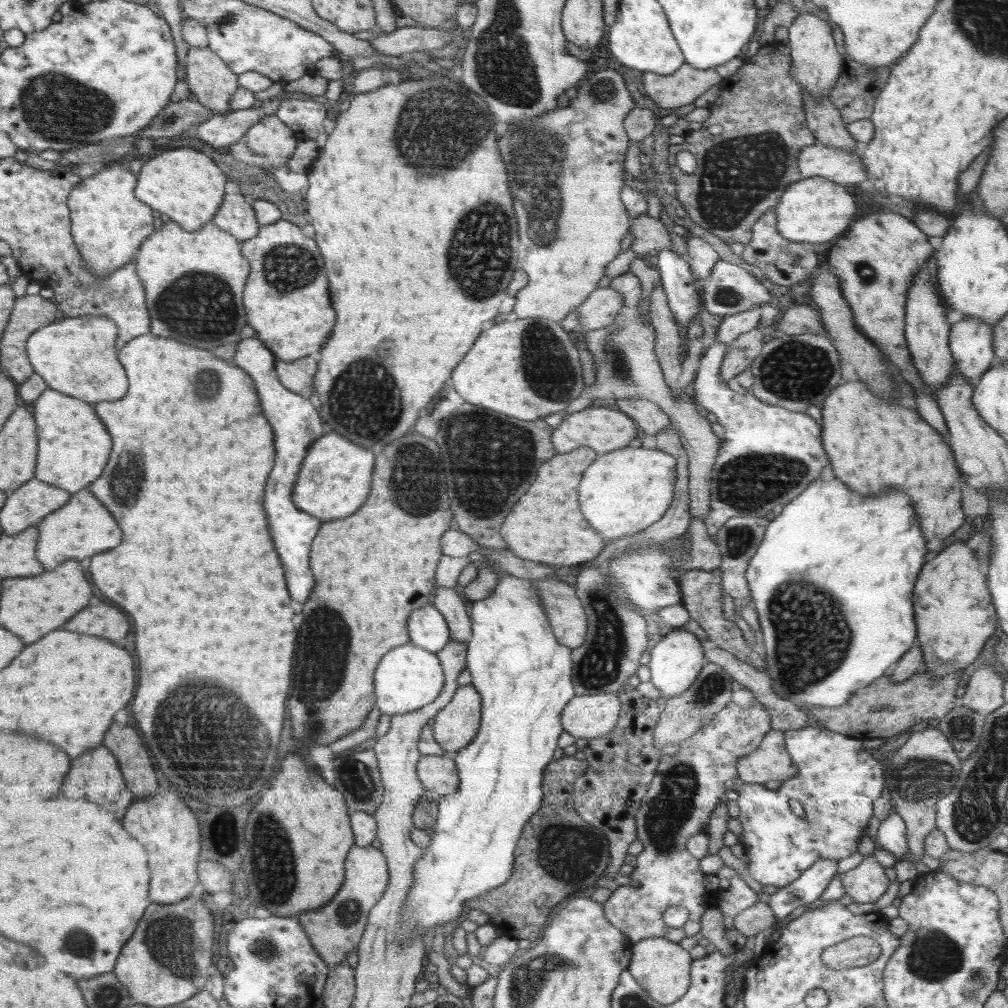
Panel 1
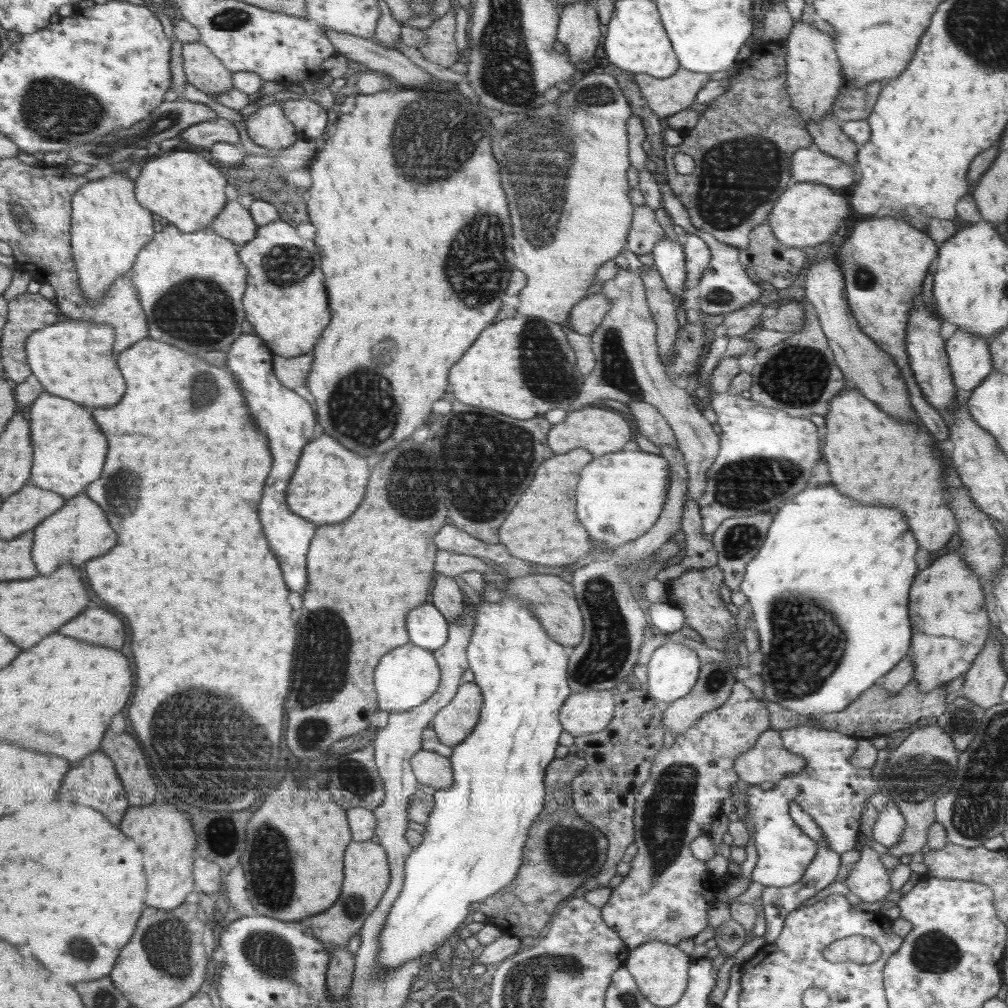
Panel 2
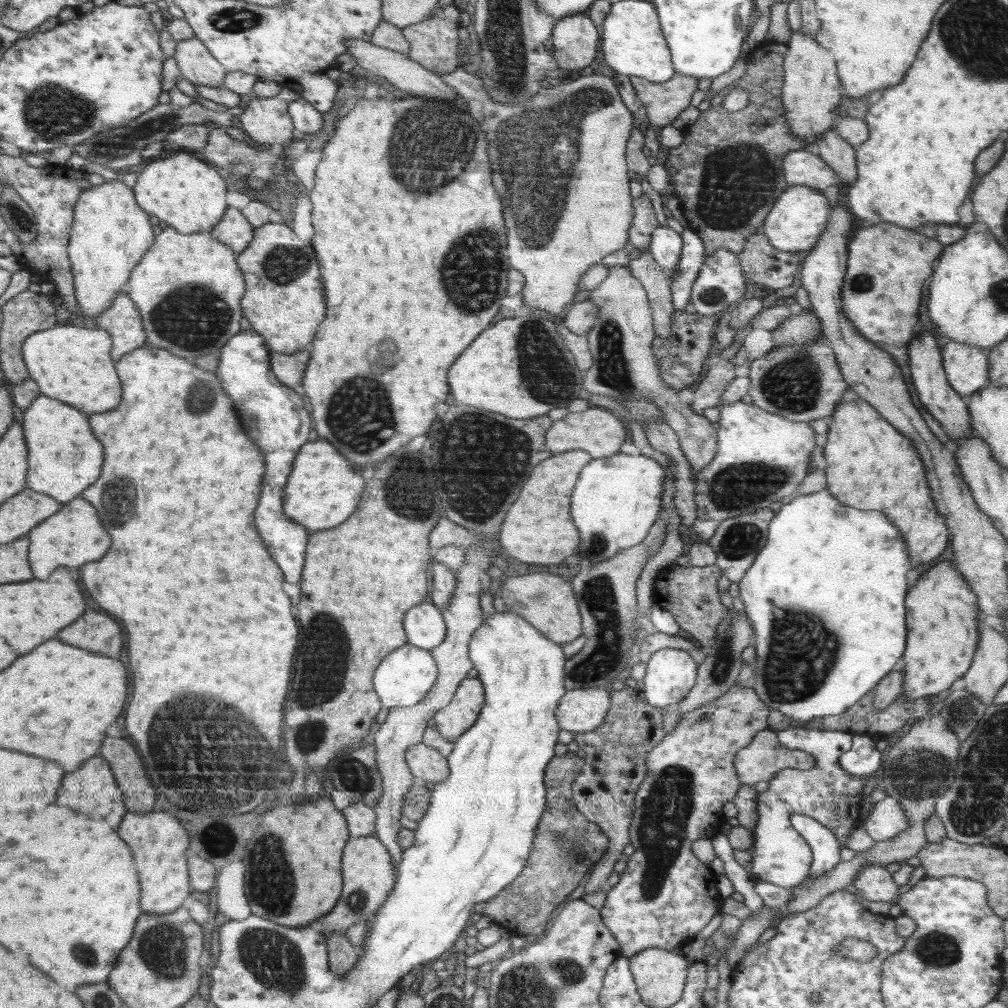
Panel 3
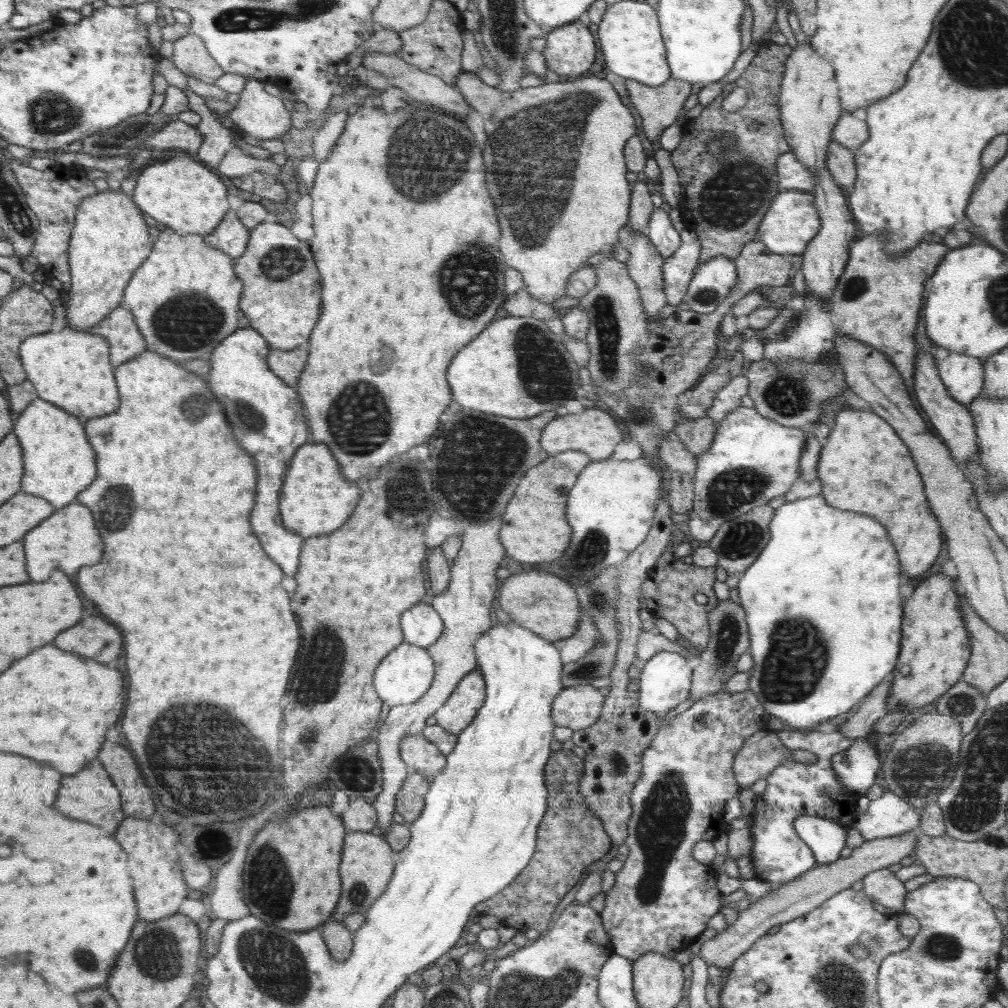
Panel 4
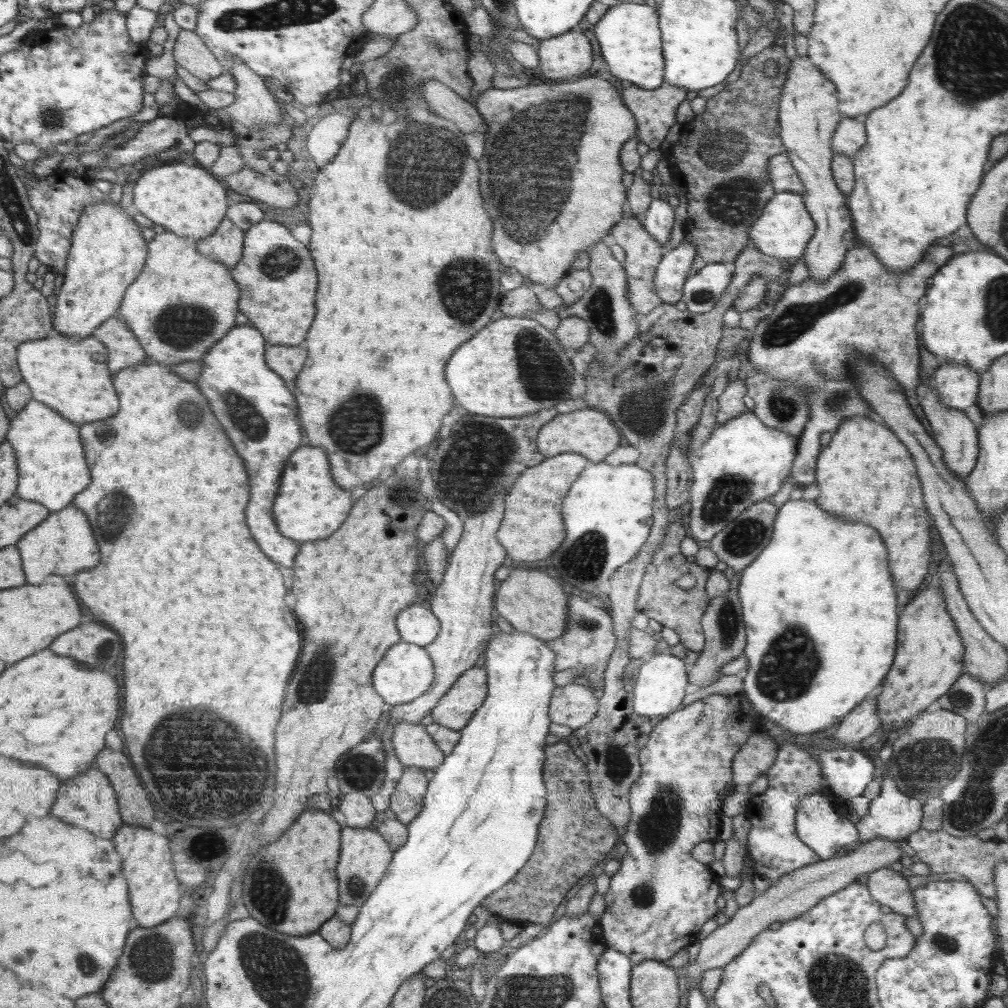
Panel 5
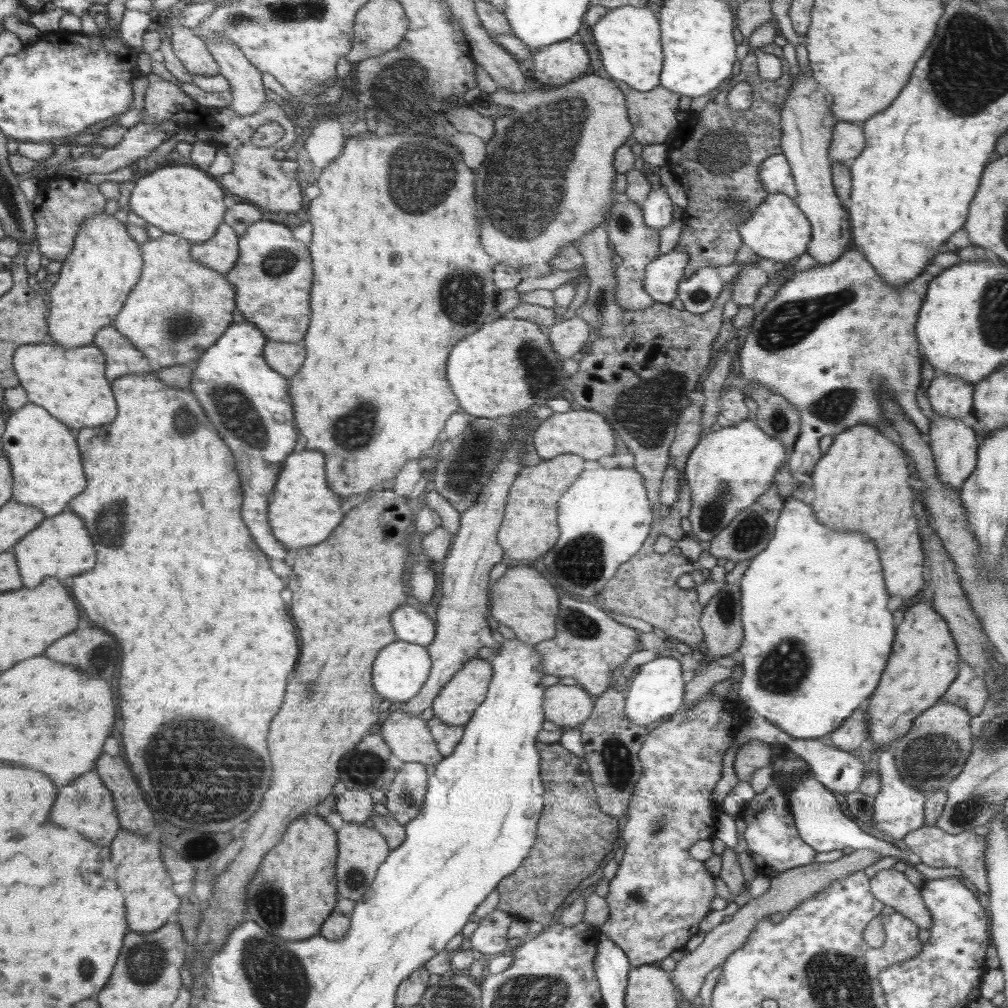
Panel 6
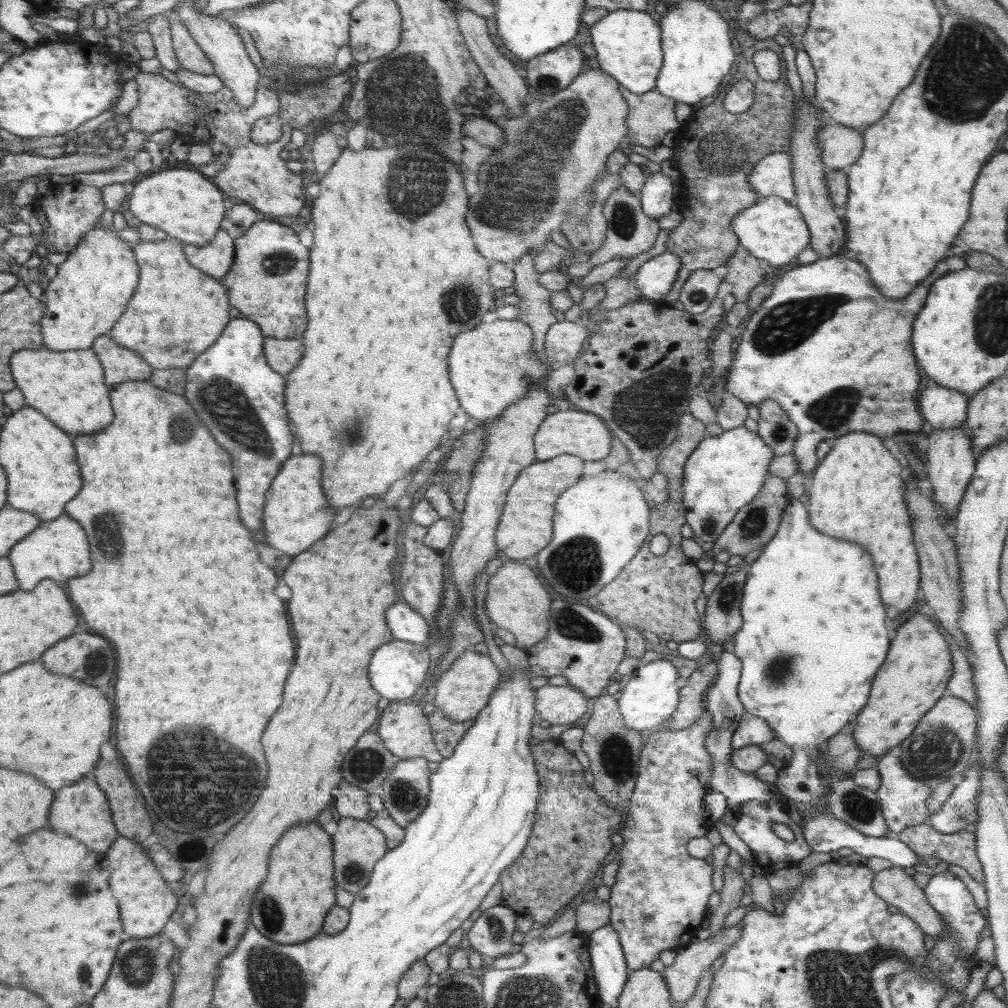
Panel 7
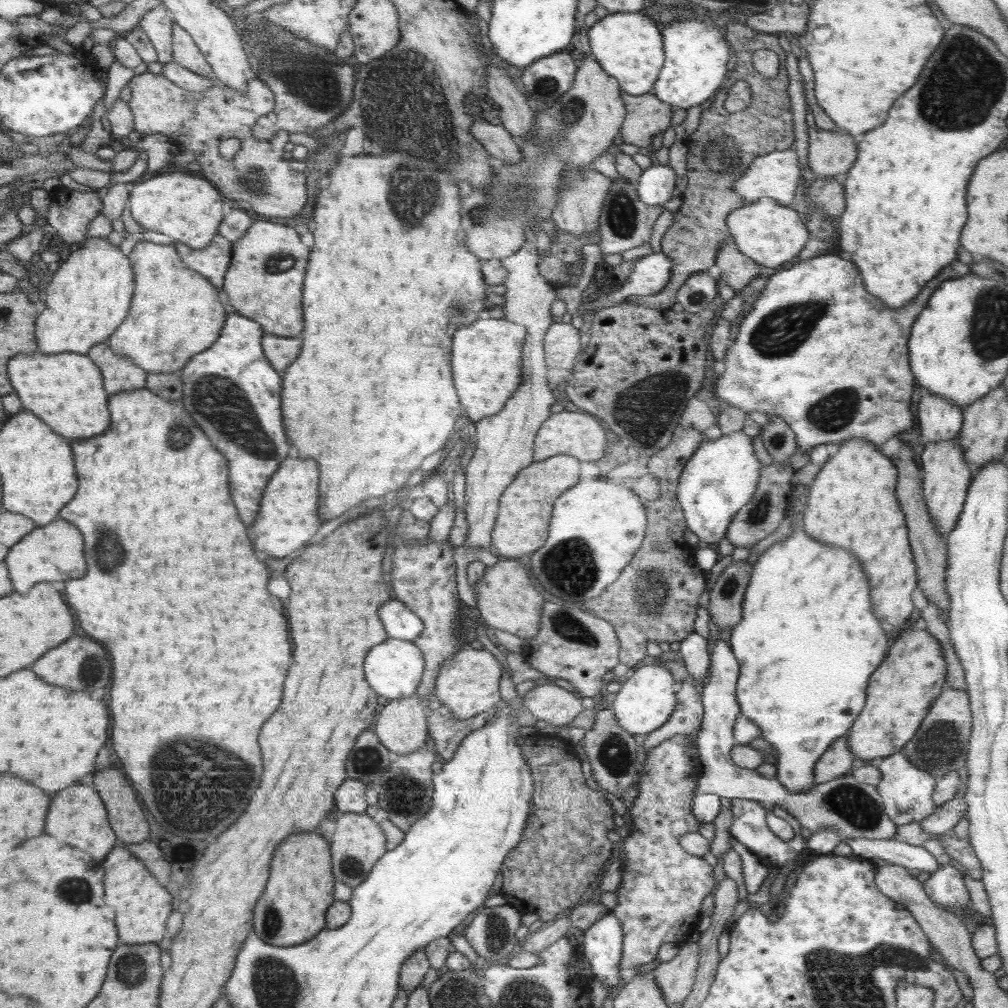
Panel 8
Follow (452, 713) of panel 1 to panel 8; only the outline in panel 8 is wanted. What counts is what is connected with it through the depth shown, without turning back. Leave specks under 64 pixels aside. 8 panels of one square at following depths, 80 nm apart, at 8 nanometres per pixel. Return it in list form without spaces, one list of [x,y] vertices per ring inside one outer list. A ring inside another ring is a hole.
[[[464,648],[456,652],[450,659],[446,660],[439,674],[439,679],[435,680],[436,694],[443,706],[452,710],[460,720],[467,720],[485,711],[496,708],[496,702],[500,700],[500,662],[485,650],[474,650],[474,648]]]

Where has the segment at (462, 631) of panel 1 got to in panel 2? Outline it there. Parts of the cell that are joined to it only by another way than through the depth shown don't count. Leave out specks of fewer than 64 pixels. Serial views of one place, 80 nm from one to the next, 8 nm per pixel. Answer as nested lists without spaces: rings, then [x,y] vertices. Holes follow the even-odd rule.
[[[436,574],[436,585],[432,589],[432,605],[443,614],[448,622],[454,623],[462,617],[463,596],[453,577]]]

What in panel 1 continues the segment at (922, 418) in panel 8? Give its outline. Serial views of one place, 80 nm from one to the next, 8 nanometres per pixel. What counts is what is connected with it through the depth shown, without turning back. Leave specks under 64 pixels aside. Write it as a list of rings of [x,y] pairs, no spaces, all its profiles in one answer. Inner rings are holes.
[[[964,317],[951,326],[949,347],[955,371],[971,384],[999,362],[993,349],[993,327],[974,317]]]

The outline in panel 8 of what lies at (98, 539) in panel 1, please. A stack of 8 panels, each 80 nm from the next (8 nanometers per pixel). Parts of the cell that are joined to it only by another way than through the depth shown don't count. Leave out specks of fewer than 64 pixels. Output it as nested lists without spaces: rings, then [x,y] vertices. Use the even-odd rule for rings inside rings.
[[[60,518],[50,524],[36,527],[8,551],[4,563],[7,564],[15,592],[22,595],[27,594],[36,583],[64,582],[70,578],[82,578],[86,574],[86,560],[80,529]]]

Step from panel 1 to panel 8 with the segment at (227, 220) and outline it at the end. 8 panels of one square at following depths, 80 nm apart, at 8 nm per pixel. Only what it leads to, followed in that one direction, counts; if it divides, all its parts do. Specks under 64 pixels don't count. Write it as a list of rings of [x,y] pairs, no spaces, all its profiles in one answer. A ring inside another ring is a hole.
[[[216,236],[211,244],[203,249],[191,249],[180,241],[173,245],[188,268],[207,277],[216,288],[223,288],[231,259],[234,258],[234,244],[224,236]]]

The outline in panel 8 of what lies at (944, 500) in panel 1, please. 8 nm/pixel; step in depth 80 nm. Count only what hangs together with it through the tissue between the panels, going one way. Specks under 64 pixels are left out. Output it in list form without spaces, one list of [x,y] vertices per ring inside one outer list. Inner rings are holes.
[[[848,439],[838,445],[839,447],[837,448],[837,451],[832,453],[828,462],[824,463],[824,466],[821,468],[816,478],[812,480],[812,483],[806,488],[808,501],[805,506],[802,520],[802,526],[805,530],[804,533],[810,534],[812,538],[820,540],[820,542],[829,547],[840,547],[842,549],[850,550],[852,554],[856,554],[856,558],[862,562],[862,568],[864,568],[866,574],[868,574],[866,578],[868,578],[868,588],[870,588],[870,600],[874,600],[874,604],[870,602],[870,608],[878,614],[877,619],[881,624],[883,622],[889,622],[892,624],[893,630],[895,630],[895,626],[896,628],[897,626],[902,626],[902,624],[904,624],[904,622],[906,622],[906,620],[911,616],[915,608],[912,602],[912,591],[917,587],[916,565],[908,540],[908,527],[906,526],[905,514],[902,512],[900,503],[896,496],[898,469],[892,460],[879,451],[880,448],[877,449],[876,445],[869,443],[866,439]]]

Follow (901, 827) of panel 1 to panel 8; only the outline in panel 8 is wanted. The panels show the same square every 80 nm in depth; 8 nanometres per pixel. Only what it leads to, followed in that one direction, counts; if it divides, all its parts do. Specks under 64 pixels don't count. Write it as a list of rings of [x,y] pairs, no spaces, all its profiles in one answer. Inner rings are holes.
[[[903,752],[884,757],[877,761],[876,767],[881,774],[881,781],[876,786],[877,791],[882,797],[885,813],[897,827],[920,823],[937,809],[931,799],[936,784],[935,776],[932,776],[931,772],[916,768]]]

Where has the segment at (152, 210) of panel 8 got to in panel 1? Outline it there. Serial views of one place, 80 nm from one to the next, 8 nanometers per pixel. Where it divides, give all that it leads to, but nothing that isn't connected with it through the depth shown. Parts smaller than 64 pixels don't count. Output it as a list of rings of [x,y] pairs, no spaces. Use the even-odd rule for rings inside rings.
[[[176,146],[164,148],[164,152],[156,152],[145,160],[140,170],[139,184],[135,188],[136,196],[144,204],[168,215],[187,232],[200,230],[204,224],[211,222],[223,204],[224,172],[208,158],[206,154],[194,150],[193,147]]]

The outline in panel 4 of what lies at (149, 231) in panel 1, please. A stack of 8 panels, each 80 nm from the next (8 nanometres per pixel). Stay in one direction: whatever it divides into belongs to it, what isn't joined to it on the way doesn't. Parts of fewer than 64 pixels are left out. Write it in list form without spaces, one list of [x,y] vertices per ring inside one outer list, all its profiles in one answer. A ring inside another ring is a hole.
[[[106,189],[98,194],[82,199],[75,214],[75,226],[71,232],[70,267],[71,285],[66,294],[62,294],[67,310],[67,327],[88,331],[96,323],[102,322],[108,314],[121,305],[122,295],[130,282],[134,271],[146,260],[152,250],[152,240],[148,226],[142,220],[142,211],[134,206],[134,200],[119,189]]]

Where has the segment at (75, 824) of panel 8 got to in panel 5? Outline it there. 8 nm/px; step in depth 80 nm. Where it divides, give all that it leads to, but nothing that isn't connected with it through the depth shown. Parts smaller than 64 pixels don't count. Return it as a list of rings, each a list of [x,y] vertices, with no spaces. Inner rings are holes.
[[[96,767],[88,769],[88,772],[72,780],[64,780],[64,784],[60,786],[60,796],[52,806],[52,816],[60,816],[60,820],[68,820],[68,824],[80,824],[80,828],[92,828],[96,836],[112,838],[114,832],[124,823],[116,804],[117,792],[112,788],[108,776]]]

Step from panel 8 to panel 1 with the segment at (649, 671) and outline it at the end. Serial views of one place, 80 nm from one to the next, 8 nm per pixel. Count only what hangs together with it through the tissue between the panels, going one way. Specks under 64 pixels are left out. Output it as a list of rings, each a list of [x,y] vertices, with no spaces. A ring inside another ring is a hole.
[[[683,628],[664,631],[662,640],[649,653],[650,661],[647,665],[650,668],[650,682],[660,690],[665,699],[682,694],[697,679],[702,668],[708,663],[696,634]]]

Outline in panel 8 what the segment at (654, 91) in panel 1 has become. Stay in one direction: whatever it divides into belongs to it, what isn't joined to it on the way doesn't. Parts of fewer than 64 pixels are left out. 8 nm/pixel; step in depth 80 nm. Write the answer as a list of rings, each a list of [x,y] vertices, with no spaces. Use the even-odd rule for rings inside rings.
[[[621,92],[621,98],[626,117],[619,135],[626,144],[646,148],[655,136],[671,127],[673,108],[661,103],[652,92],[641,96]]]

